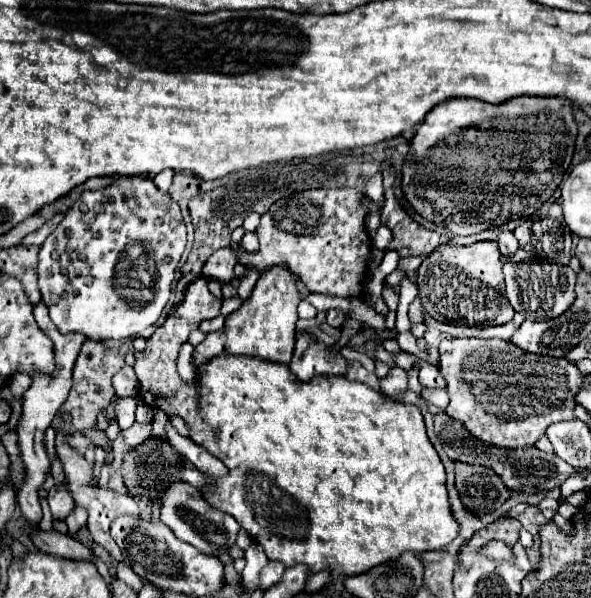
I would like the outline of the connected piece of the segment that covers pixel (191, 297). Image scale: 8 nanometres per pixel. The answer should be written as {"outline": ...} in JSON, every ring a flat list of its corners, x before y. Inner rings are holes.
{"outline":[[197,278,195,282,191,282,185,290,185,298,183,302,177,306,175,312,171,312,165,320,163,326,159,326,155,330,155,334,147,340,147,348,143,352,135,352,135,364,133,370,139,378,139,396,141,400,151,406,151,408,161,408,169,418,171,416,181,416,185,420,185,424,191,430,191,440,203,448,207,448,215,458,219,458,229,474,225,478,217,478,217,476,209,476,213,480,213,484,209,488,203,488,203,496,205,500,213,506,213,508,221,508,223,512,231,514,239,526,255,540,263,546,265,554,269,560,279,560,283,562,287,568,295,566,295,564,307,564,311,570,311,576,329,568,331,570,331,578,339,578,339,576,353,576,353,574,363,574,383,562,395,560,401,552,411,550,415,554,425,552,425,550,439,550,445,548,447,544,451,544,459,532,459,524,455,522,455,518,451,516,449,510,449,498,447,498,447,488,445,488,445,468,441,464,441,458,437,456,433,444,429,442,427,434,425,434,425,422,421,412,417,410,417,406,403,402,403,400,391,400,387,396,383,396,381,392,373,390,371,386,363,384,363,382,351,382,347,378,341,376,317,376,311,378,309,382,299,382,299,378,295,378,295,374,291,374,287,364,277,364,277,362,267,362,261,358,251,358,251,356,231,356,231,354,219,354,215,358,211,358,209,362,205,362,203,366,199,366,197,372,197,380,193,384,185,384,177,372,177,356,181,346,187,342,189,334,193,330,198,329,199,324,207,318,215,318,219,316,219,308,221,308,221,300,217,300,209,288,207,288,207,278]]}

